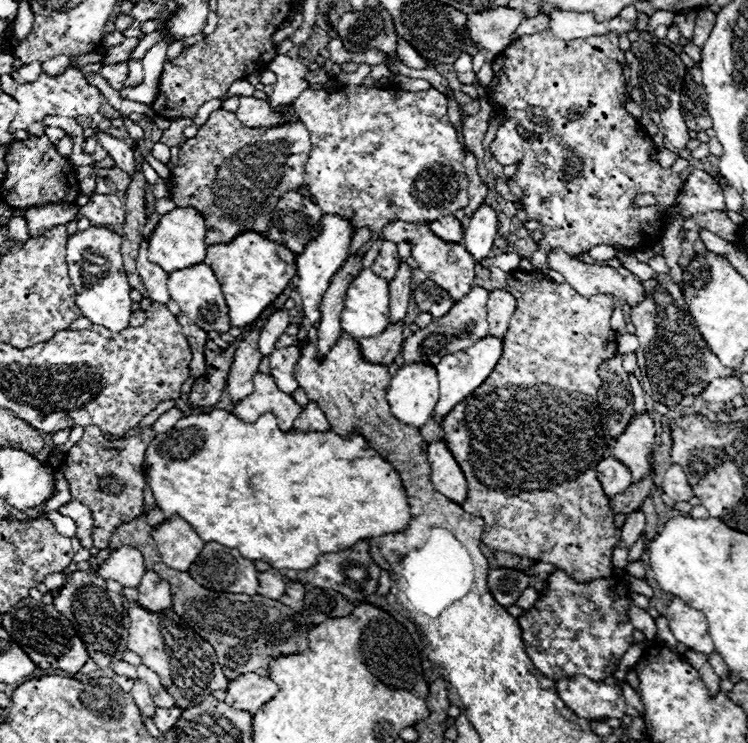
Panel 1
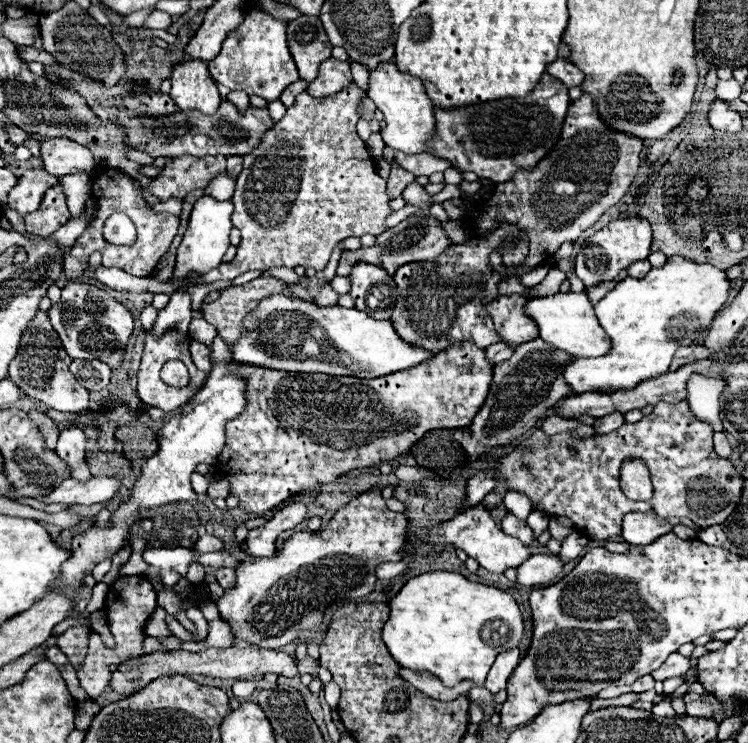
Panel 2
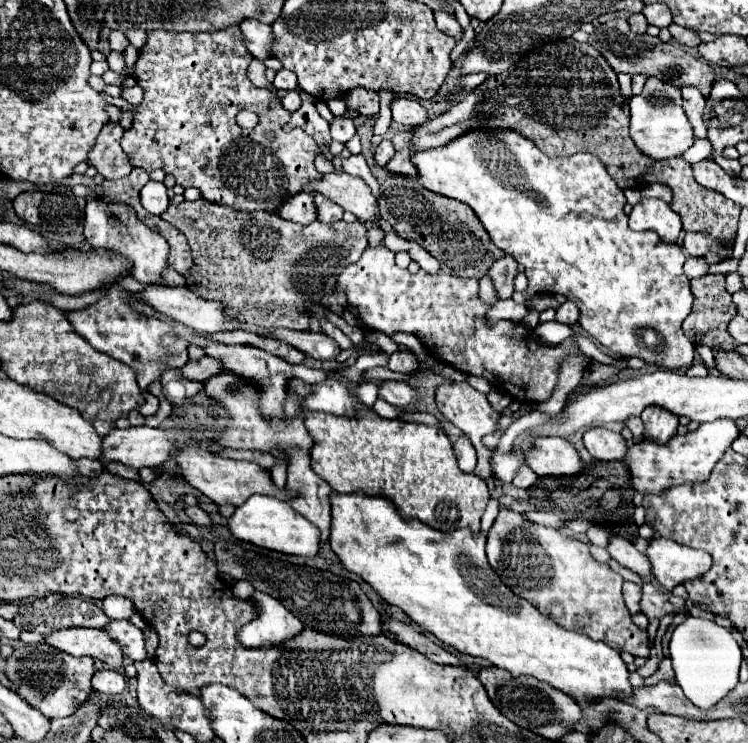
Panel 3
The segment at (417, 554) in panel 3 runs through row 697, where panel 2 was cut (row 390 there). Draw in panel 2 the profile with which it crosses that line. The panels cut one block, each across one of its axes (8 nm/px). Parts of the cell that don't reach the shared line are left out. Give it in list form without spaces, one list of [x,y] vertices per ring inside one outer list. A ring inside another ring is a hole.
[[[670,256],[668,262],[662,268],[652,268],[644,278],[626,278],[616,284],[614,290],[610,290],[598,304],[594,306],[596,316],[604,328],[604,332],[610,338],[610,352],[600,358],[570,358],[568,366],[562,368],[562,376],[570,390],[574,394],[584,392],[618,392],[618,390],[632,390],[644,380],[656,378],[664,372],[668,372],[668,366],[672,362],[674,352],[680,346],[690,346],[698,340],[700,332],[710,326],[712,318],[718,310],[726,304],[730,292],[730,282],[724,274],[724,270],[718,270],[710,264],[696,264],[690,260],[684,260],[680,256]]]

